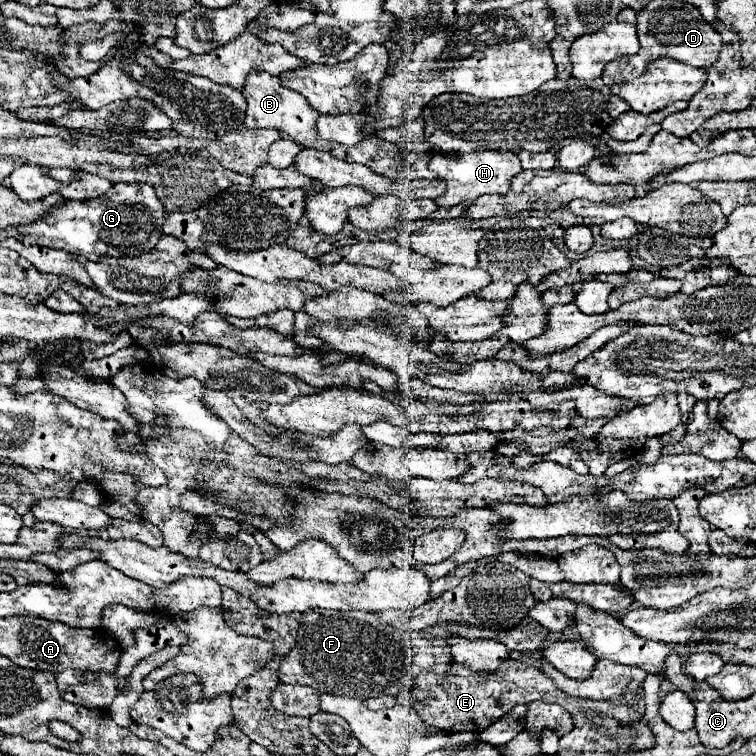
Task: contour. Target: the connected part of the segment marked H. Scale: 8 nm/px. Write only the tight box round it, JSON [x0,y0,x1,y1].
[429,152,521,207]

